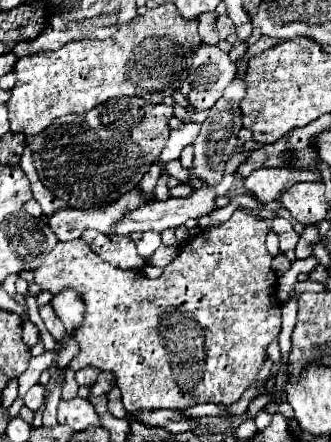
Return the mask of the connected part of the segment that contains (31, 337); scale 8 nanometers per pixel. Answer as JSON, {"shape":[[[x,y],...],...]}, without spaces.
{"shape":[[[25,321],[23,323],[23,341],[33,347],[37,341],[39,341],[39,329],[31,323],[31,321]]]}

